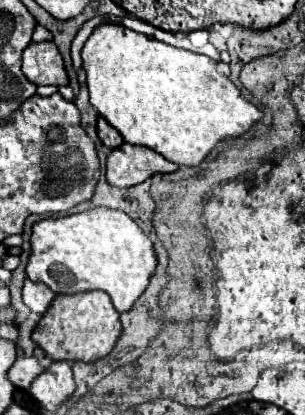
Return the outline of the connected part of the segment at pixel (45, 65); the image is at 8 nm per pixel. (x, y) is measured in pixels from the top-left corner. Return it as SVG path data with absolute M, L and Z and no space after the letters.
M32 42L22 54L22 70L28 80L38 84L66 86L70 82L64 68L64 58L54 42Z

